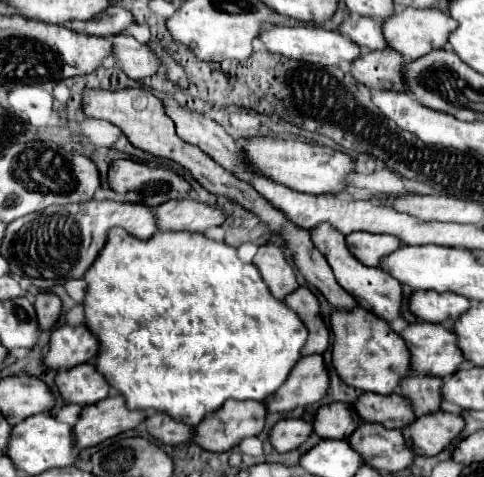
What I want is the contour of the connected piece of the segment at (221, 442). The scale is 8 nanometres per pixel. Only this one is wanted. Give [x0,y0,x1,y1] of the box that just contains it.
[194,400,266,452]

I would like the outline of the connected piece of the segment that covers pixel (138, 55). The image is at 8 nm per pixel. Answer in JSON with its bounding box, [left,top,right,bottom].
[112,34,162,80]

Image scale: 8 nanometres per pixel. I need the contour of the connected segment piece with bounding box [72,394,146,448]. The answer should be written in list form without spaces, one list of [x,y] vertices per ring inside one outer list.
[[[120,394],[108,396],[92,406],[82,408],[78,422],[72,428],[74,444],[78,448],[96,446],[108,438],[136,428],[144,418],[144,412],[128,410]]]

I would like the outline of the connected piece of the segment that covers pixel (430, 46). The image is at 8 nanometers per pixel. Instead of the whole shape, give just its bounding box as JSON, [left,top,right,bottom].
[382,8,456,62]

